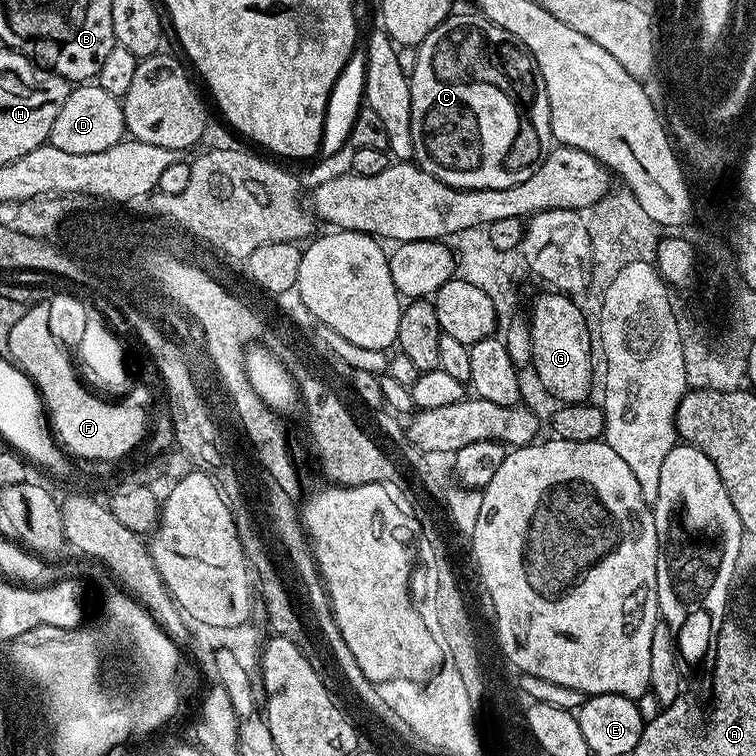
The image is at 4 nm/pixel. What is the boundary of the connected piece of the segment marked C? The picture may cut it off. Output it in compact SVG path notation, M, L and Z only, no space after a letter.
M472 12L451 14L436 29L430 30L417 47L417 66L414 68L410 86L410 130L414 138L414 160L426 174L434 174L446 186L469 188L470 190L502 190L510 186L518 186L518 182L526 182L538 170L538 166L548 157L554 147L552 139L552 123L550 122L550 106L542 74L536 65L536 59L528 53L518 37L510 34L502 26L490 22L484 15Z

